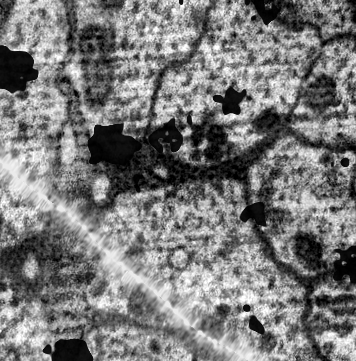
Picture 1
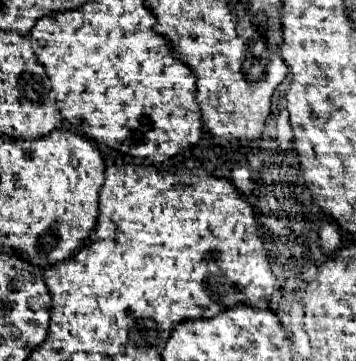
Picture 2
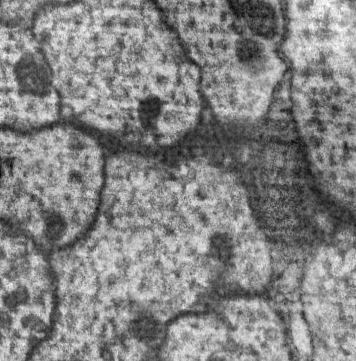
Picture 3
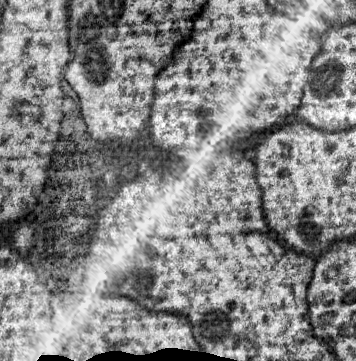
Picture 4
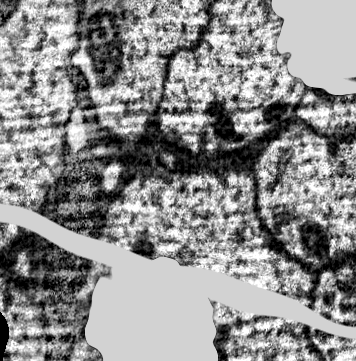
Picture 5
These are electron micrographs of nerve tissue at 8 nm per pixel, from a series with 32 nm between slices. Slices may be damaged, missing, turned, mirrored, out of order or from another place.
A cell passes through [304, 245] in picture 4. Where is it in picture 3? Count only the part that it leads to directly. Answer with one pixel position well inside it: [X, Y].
[51, 180]

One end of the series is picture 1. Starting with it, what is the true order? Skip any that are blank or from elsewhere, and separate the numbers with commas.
1, 5, 2, 4, 3

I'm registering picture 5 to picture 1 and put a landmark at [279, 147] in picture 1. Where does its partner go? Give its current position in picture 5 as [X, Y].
[287, 140]

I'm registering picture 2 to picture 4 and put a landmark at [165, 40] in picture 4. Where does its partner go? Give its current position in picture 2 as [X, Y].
[186, 35]

